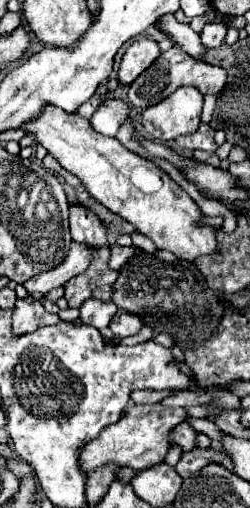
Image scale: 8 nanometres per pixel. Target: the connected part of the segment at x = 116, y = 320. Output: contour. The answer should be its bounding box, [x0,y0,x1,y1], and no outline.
[110,310,142,338]

